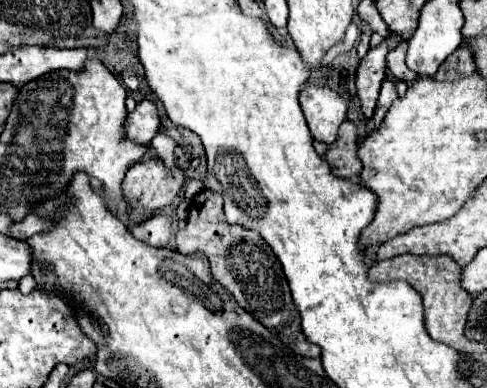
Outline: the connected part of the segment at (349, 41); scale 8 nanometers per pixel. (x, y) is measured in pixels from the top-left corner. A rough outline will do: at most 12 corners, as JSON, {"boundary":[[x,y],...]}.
{"boundary":[[351,23],[343,40],[323,57],[322,66],[355,47],[359,29]]}

